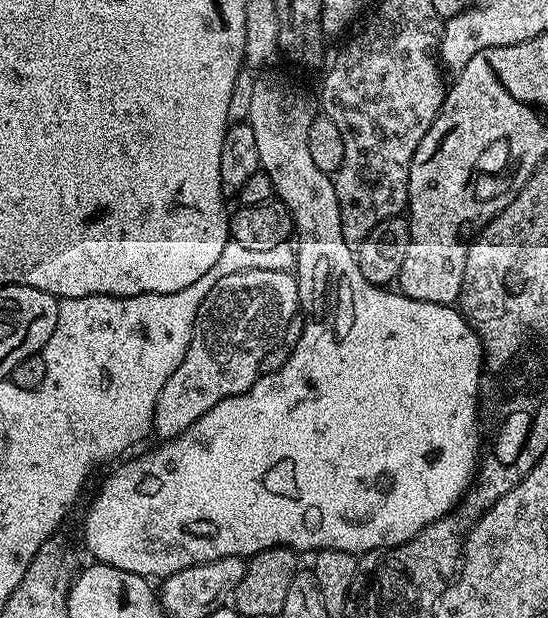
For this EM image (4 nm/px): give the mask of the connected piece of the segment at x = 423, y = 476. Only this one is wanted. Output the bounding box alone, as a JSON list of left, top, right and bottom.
[83,79,483,578]

